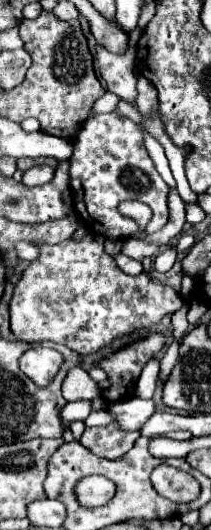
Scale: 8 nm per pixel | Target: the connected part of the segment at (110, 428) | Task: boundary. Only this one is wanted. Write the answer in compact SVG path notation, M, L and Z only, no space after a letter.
M105 425L105 427L87 427L85 433L81 435L79 443L87 449L91 449L95 455L105 457L105 459L119 459L123 457L133 443L141 437L141 431L125 433L117 429L117 425Z

